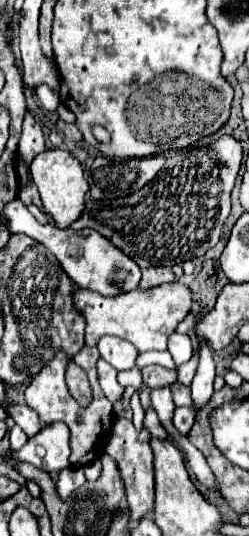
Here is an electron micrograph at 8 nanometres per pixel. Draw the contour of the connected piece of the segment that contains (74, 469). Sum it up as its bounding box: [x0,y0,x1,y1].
[57,466,85,498]

